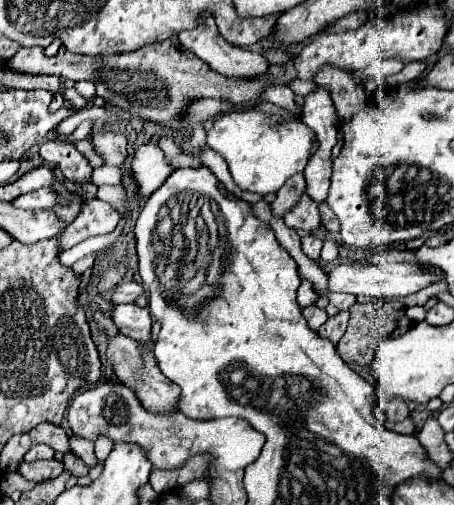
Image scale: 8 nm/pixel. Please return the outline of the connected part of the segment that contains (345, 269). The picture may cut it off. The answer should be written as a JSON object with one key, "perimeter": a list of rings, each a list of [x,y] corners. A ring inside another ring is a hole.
{"perimeter":[[[336,263],[328,271],[328,289],[340,291],[340,293],[354,293],[354,295],[366,295],[366,297],[378,297],[378,299],[394,299],[404,297],[410,293],[416,293],[430,283],[438,281],[438,273],[424,273],[422,269],[408,265],[408,263]]]}

